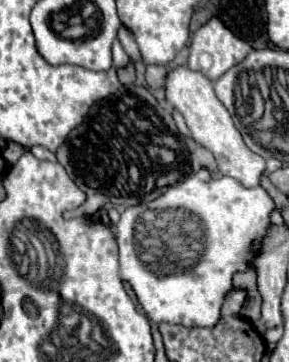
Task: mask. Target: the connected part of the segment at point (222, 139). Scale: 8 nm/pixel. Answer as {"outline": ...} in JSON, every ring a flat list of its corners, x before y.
{"outline":[[177,67,177,69,169,71,169,75,167,75,165,95,167,95,169,105,183,113,193,141,213,153,217,167,223,175,237,179,245,187,257,187,261,183,261,177,265,173,265,159,255,155,245,145,245,141,241,139,241,133,233,125,229,111,217,99,215,91,213,91,213,83,205,75,201,75,197,71,189,71,187,67]]}

